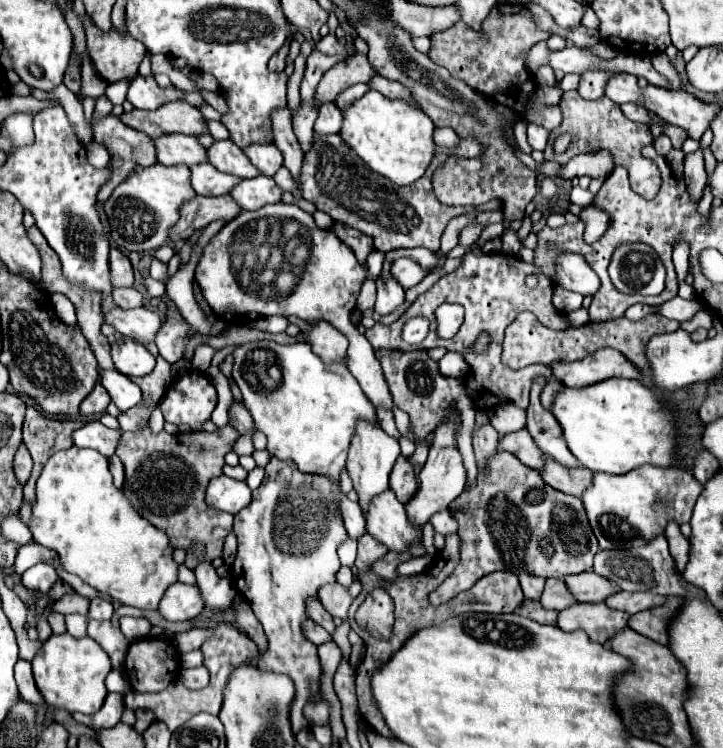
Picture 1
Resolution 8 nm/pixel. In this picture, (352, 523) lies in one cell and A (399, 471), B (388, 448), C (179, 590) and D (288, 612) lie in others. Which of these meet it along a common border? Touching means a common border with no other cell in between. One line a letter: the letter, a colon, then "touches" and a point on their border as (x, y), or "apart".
A: apart
B: touches (360, 508)
C: apart
D: touches (341, 514)

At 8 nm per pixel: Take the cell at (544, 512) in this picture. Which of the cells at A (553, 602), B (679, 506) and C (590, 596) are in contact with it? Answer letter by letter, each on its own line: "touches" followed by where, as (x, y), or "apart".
A: touches (554, 577)
B: touches (590, 524)
C: touches (576, 573)

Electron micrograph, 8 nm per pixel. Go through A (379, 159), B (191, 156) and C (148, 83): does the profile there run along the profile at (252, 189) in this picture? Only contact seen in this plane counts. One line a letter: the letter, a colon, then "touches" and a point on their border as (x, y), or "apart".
A: apart
B: apart
C: apart

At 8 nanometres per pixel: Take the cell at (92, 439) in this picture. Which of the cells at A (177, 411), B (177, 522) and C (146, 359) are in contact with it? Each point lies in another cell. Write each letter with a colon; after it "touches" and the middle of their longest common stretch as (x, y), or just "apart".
A: apart
B: touches (118, 442)
C: apart

